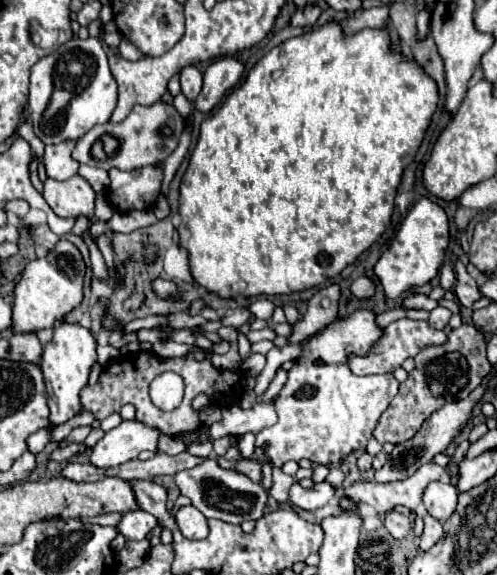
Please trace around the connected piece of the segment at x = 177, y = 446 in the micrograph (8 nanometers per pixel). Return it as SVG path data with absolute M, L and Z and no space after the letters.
M161 435L161 439L159 439L159 449L163 451L163 453L167 453L167 455L179 455L179 453L183 453L183 451L187 451L187 443L185 441L181 441L179 437L169 437L169 435Z

